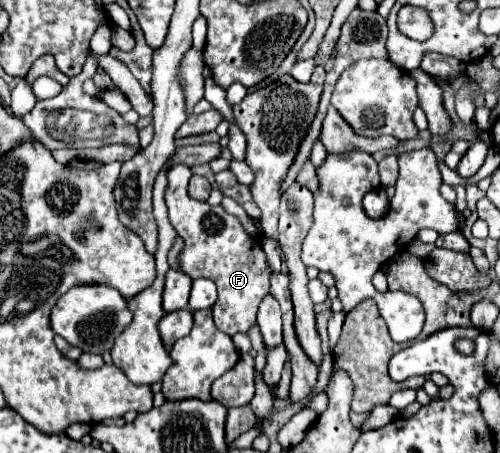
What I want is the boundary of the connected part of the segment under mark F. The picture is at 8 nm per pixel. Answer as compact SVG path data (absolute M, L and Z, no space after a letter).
M178 164L168 170L166 206L168 218L176 228L178 236L184 240L184 250L180 254L182 272L190 278L210 278L218 288L218 300L212 306L216 326L234 336L236 332L248 332L256 320L260 300L270 292L270 270L266 266L266 256L256 236L250 236L238 218L224 212L222 206L210 206L188 196L188 180L192 172L188 166Z

